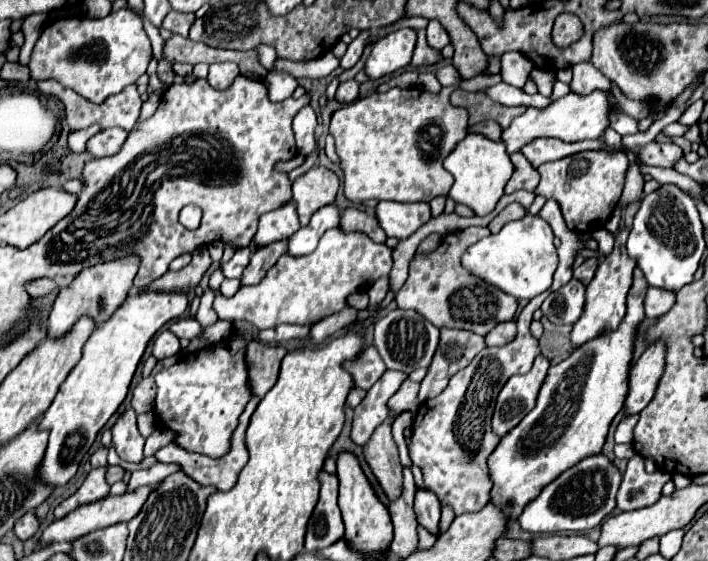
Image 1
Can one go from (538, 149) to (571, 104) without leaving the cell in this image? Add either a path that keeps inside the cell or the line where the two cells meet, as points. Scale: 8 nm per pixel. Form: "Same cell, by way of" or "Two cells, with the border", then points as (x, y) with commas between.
Two cells, with the border (521, 151), (527, 144), (529, 144), (529, 142), (532, 142), (533, 140), (539, 138), (556, 138), (568, 143), (575, 143), (583, 140), (602, 138)

